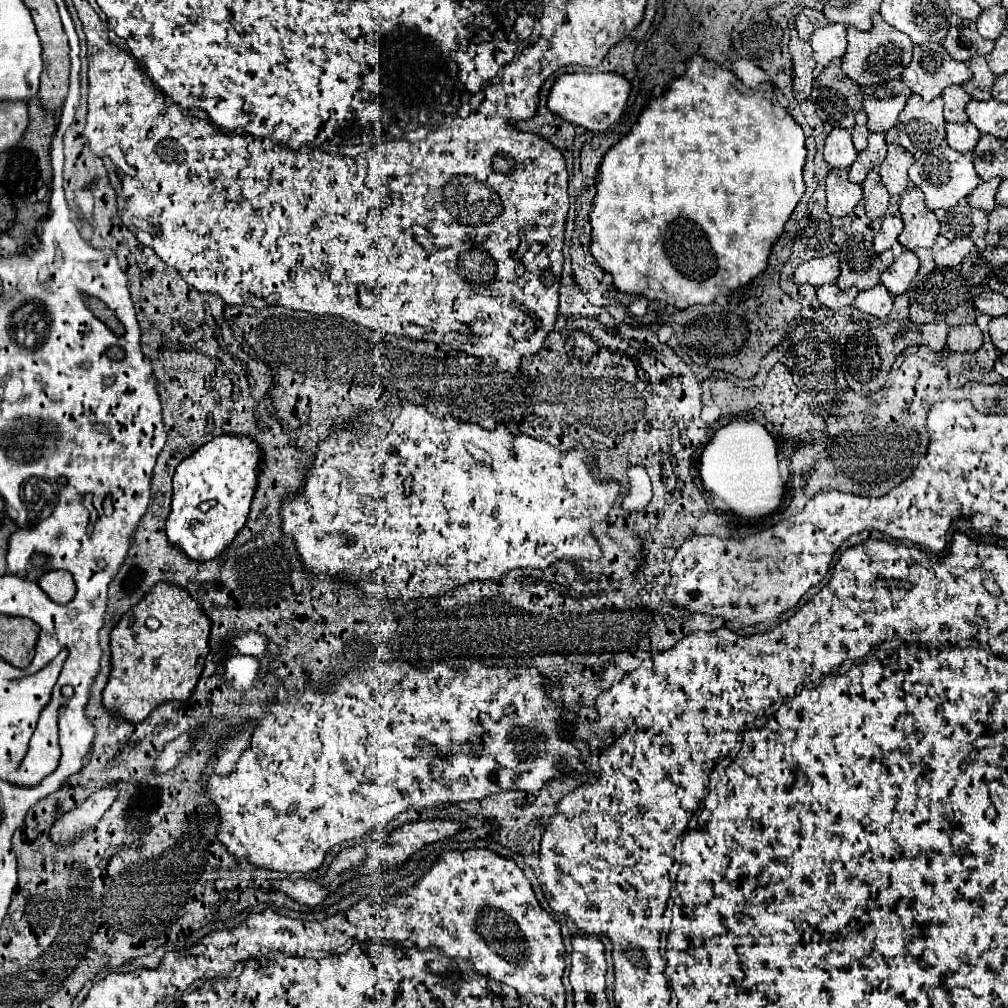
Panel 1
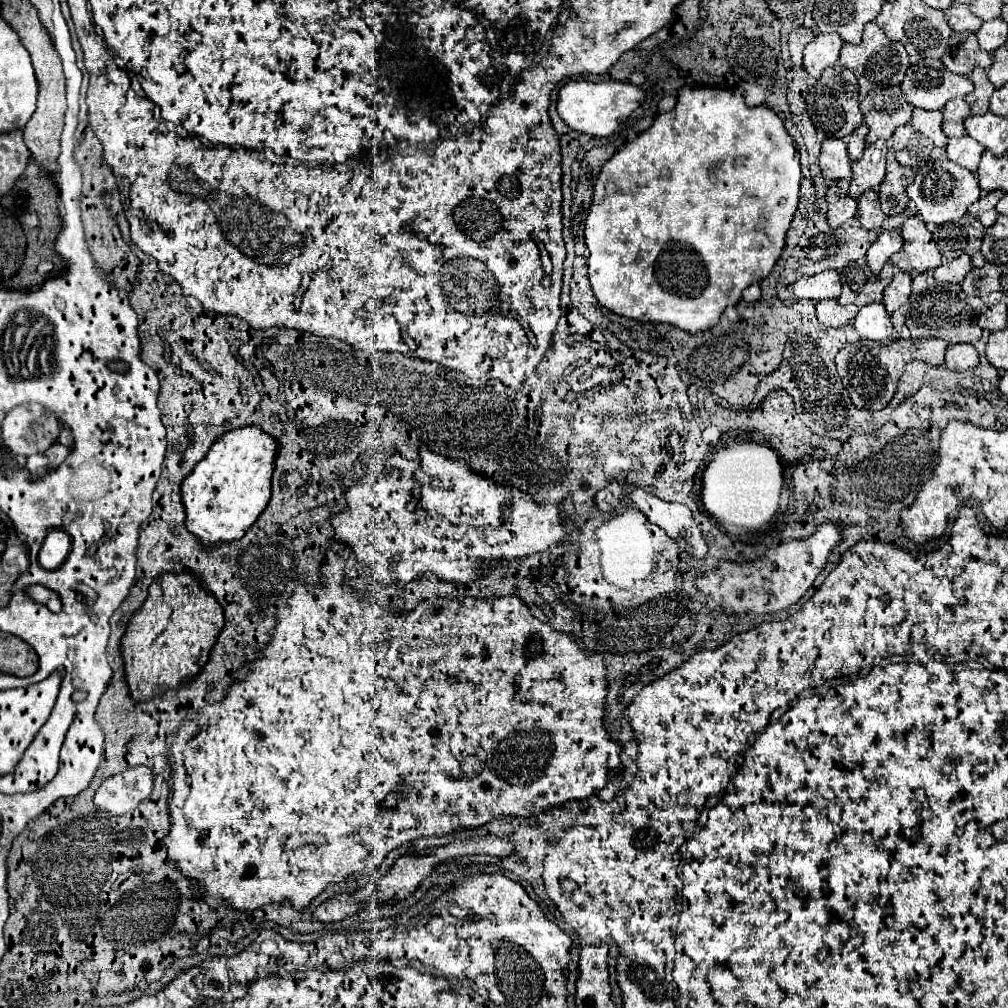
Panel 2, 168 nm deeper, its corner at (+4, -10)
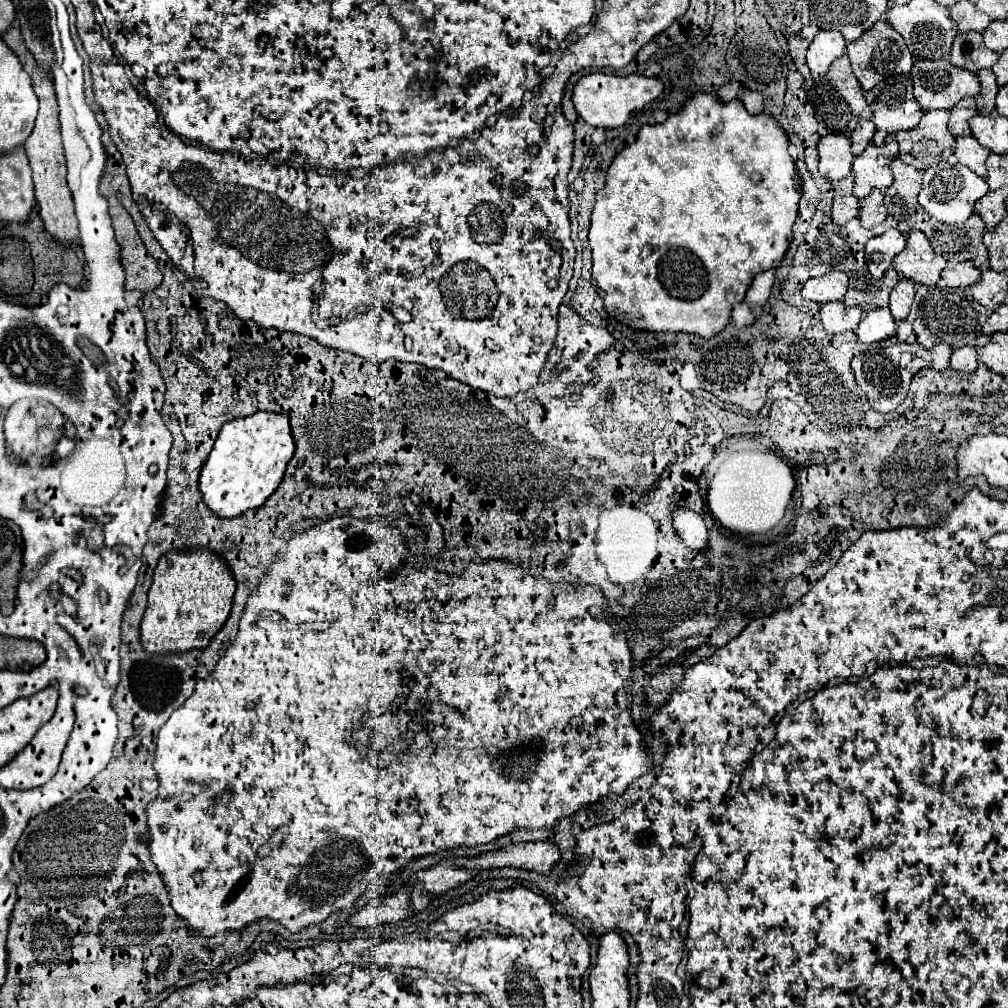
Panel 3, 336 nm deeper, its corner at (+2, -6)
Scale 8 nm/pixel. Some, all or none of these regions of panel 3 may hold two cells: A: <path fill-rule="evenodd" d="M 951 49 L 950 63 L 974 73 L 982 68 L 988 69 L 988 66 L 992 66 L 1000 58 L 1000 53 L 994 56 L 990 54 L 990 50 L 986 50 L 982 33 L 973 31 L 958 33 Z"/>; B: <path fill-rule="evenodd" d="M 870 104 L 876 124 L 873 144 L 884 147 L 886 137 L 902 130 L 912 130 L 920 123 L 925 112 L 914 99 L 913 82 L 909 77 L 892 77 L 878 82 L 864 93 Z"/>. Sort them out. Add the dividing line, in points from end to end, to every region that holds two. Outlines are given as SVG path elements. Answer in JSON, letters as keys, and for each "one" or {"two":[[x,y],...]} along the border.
{"A":"one","B":"one"}

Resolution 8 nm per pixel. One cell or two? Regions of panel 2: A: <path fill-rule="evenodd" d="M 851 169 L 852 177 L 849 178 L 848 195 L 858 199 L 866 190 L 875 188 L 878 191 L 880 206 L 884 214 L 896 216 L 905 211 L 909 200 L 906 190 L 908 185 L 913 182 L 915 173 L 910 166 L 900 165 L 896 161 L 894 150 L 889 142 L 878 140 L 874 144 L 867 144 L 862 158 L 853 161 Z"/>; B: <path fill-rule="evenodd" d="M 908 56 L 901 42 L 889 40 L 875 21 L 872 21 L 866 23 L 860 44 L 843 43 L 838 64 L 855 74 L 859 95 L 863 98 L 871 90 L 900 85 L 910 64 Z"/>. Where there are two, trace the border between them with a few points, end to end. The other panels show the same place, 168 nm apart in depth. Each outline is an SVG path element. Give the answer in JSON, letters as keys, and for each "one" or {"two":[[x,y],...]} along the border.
{"A":{"two":[[888,143],[885,173],[878,189]]},"B":"one"}

